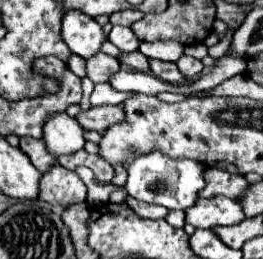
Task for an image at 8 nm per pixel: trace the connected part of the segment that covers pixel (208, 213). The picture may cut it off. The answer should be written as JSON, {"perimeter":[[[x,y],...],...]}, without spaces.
{"perimeter":[[[227,197],[201,199],[193,209],[187,209],[185,221],[193,227],[213,229],[219,225],[237,225],[245,219],[245,213],[237,201],[229,201]]]}

